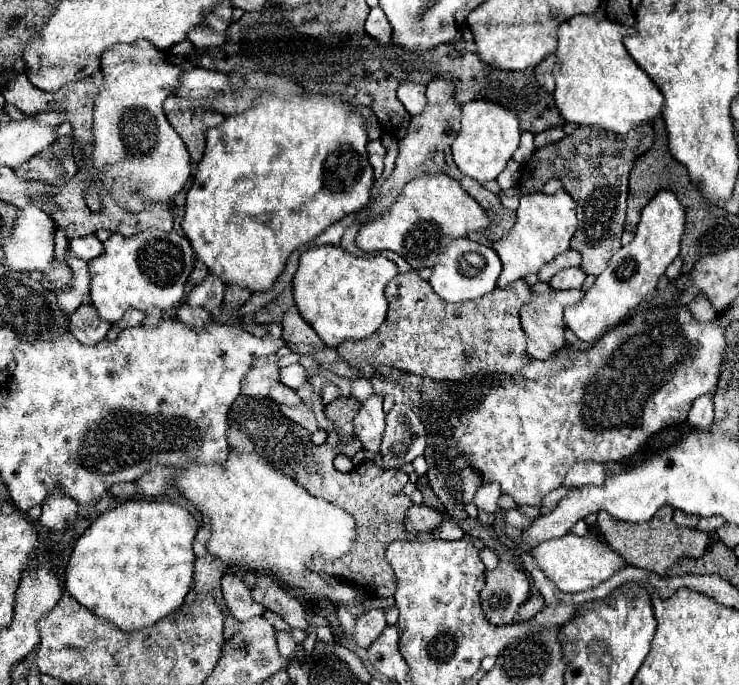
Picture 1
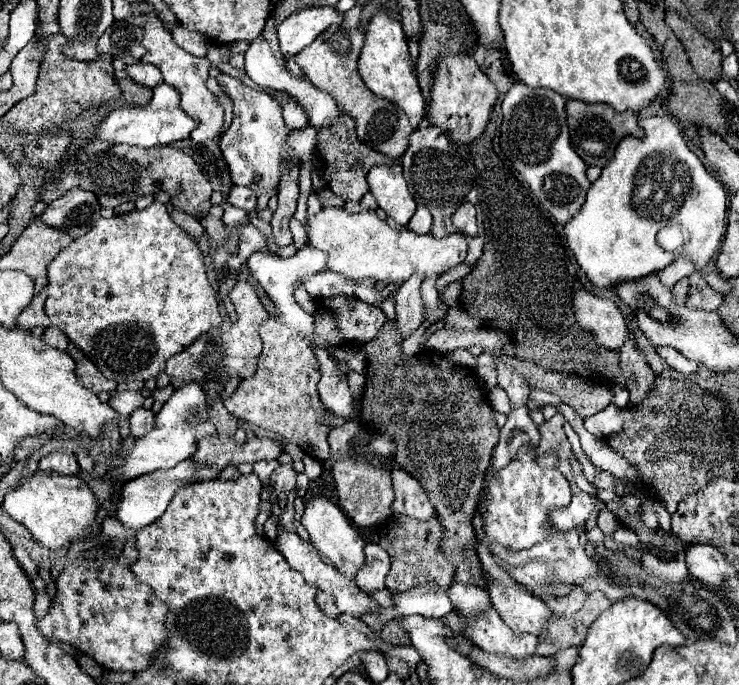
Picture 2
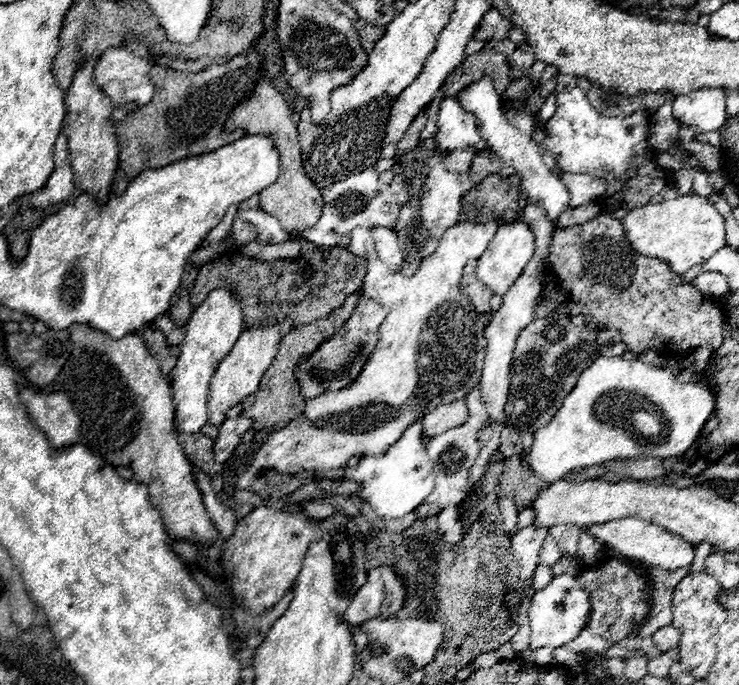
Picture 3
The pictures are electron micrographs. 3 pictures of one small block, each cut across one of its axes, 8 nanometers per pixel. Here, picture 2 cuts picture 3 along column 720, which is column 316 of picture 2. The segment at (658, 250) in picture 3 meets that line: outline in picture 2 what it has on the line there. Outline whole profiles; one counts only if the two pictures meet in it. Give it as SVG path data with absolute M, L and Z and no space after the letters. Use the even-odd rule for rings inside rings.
M322 208L316 216L308 218L310 224L310 246L322 250L328 256L328 270L334 270L338 274L344 274L350 280L374 280L380 284L402 284L412 274L440 276L444 270L450 270L464 262L468 244L462 234L454 234L448 238L434 238L434 236L420 236L410 230L394 230L390 228L382 218L378 218L374 212L362 212L362 214L348 214L344 208Z

